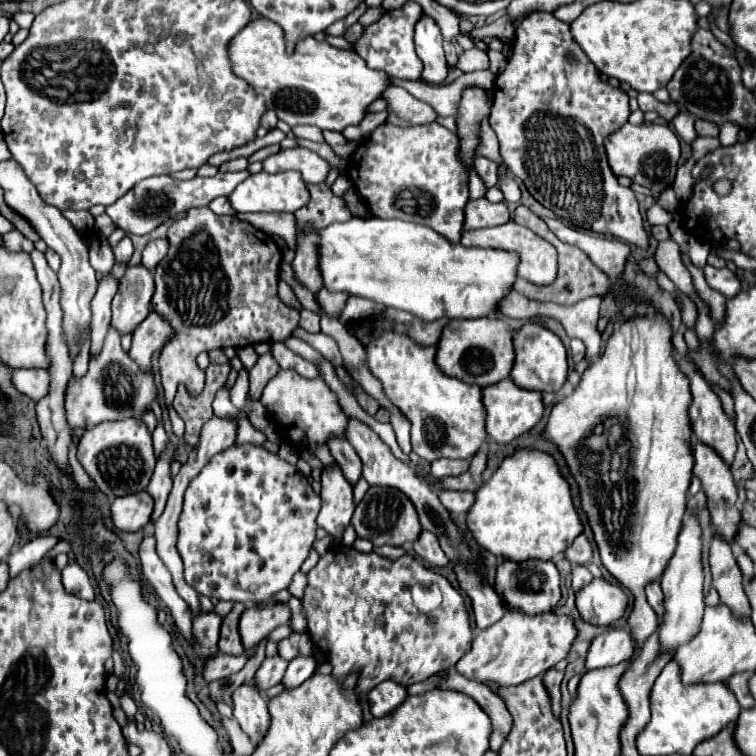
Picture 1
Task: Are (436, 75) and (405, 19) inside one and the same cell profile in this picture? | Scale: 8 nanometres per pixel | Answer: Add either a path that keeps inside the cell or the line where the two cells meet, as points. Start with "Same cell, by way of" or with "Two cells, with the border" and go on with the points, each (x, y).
Two cells, with the border (421, 79), (423, 63), (416, 53), (414, 39), (416, 23), (422, 18), (424, 13)

